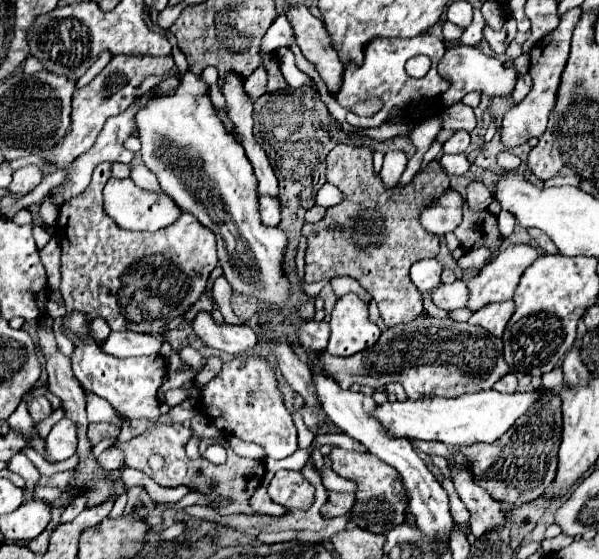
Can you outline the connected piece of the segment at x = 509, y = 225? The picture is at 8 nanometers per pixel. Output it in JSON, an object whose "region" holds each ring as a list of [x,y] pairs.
{"region":[[[501,210],[501,214],[499,214],[499,230],[501,230],[503,236],[509,236],[507,230],[513,230],[515,222],[517,222],[515,216],[511,216],[507,210]]]}

